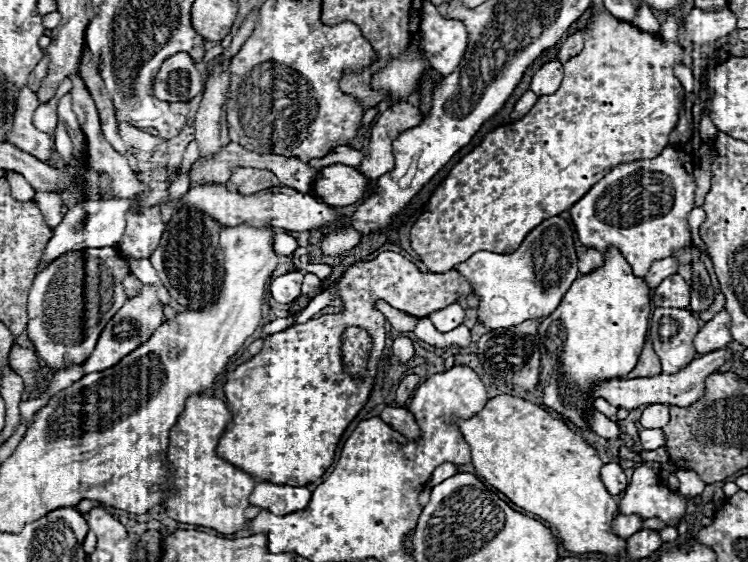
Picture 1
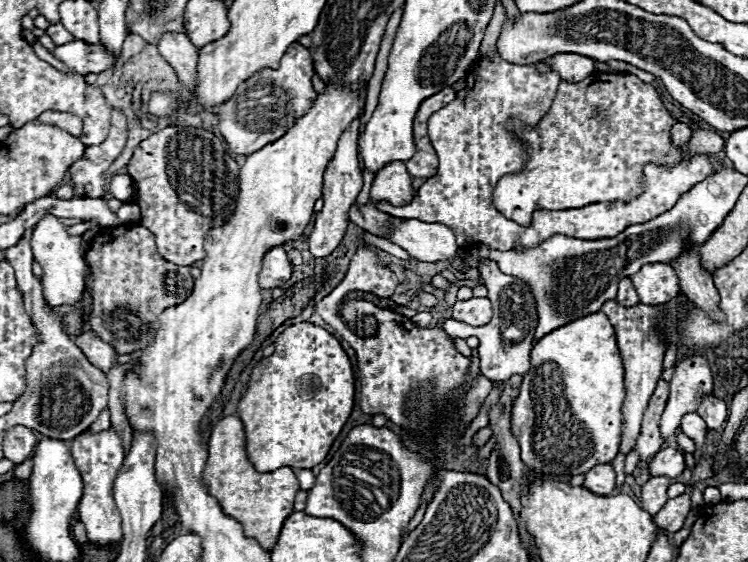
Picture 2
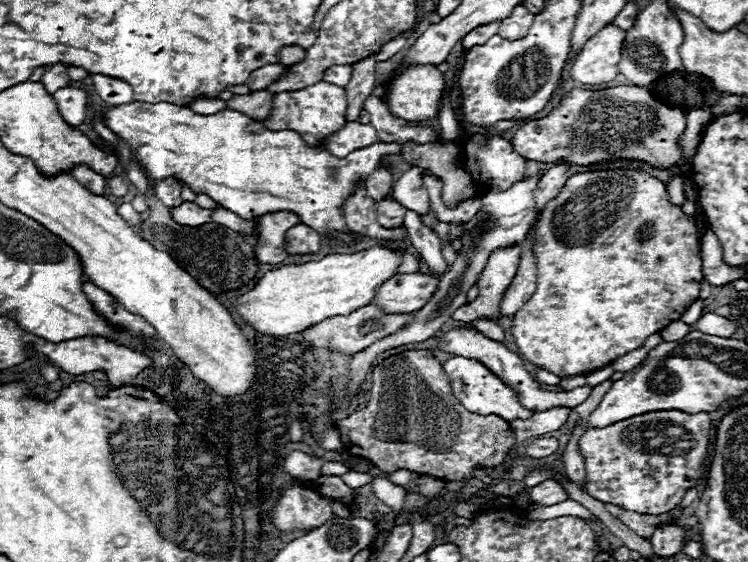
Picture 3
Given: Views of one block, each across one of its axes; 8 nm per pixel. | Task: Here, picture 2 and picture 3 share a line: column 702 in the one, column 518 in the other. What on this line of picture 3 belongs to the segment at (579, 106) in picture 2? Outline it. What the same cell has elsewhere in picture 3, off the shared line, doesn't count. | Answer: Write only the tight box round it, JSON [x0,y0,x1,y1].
[512,86,686,170]

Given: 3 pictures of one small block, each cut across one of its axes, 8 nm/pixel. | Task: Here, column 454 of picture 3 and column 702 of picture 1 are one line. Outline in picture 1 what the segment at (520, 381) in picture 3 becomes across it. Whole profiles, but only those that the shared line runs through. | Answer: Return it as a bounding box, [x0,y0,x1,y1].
[694,310,732,354]

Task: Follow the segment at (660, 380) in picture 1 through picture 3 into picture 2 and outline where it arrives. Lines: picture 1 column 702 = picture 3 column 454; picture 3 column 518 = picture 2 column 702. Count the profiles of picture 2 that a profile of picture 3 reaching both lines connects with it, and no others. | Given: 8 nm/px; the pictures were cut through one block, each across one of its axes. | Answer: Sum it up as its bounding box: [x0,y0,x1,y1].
[698,396,728,430]

